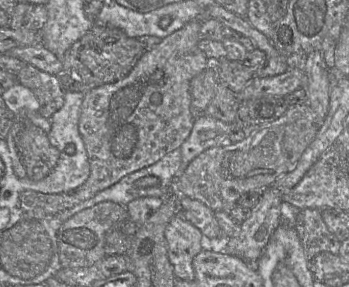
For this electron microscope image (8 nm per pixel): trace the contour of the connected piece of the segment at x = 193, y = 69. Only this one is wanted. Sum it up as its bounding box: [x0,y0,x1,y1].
[19,19,213,215]

